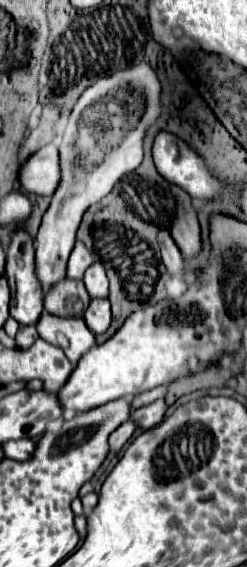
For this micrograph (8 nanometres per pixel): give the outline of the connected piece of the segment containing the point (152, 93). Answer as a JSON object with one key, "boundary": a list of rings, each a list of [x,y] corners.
{"boundary":[[[146,62],[100,76],[78,98],[60,144],[62,182],[36,236],[36,278],[44,294],[66,278],[66,262],[76,244],[74,234],[86,208],[100,202],[122,176],[142,164],[146,132],[162,112],[160,98],[162,86],[158,74]]]}

